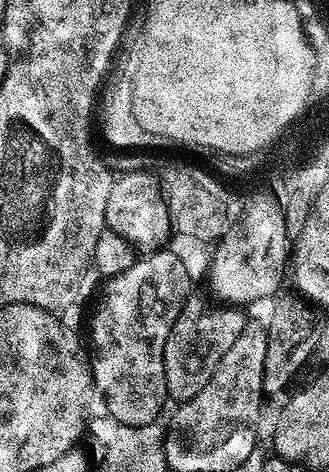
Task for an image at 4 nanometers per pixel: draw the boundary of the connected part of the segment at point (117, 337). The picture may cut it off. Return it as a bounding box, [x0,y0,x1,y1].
[89,250,191,427]

